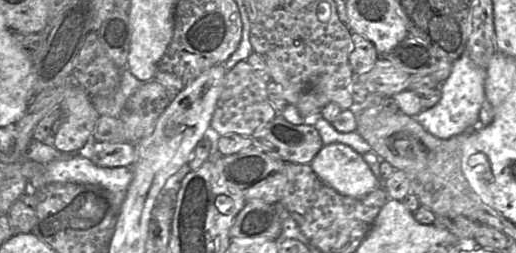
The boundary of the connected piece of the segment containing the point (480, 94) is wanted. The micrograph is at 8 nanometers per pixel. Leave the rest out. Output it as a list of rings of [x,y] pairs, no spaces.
[[[466,47],[462,55],[453,62],[449,78],[440,85],[440,101],[432,108],[423,109],[418,115],[411,117],[414,117],[427,132],[440,139],[470,132],[479,126],[479,112],[486,100],[485,78],[486,70],[474,63]]]

